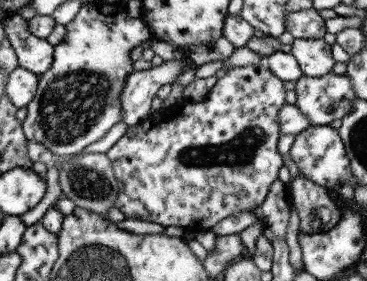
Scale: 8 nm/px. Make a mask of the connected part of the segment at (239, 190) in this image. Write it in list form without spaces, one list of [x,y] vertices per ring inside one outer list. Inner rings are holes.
[[[264,64],[228,68],[224,75],[216,80],[204,97],[204,101],[194,103],[194,105],[190,101],[174,101],[172,107],[160,108],[156,115],[152,113],[152,117],[145,117],[138,125],[127,127],[126,132],[104,153],[105,157],[110,160],[110,167],[118,186],[118,195],[116,195],[113,207],[124,214],[124,219],[140,219],[140,221],[160,224],[164,228],[175,225],[184,229],[186,226],[191,226],[199,231],[209,230],[218,221],[234,216],[238,212],[250,212],[253,208],[259,208],[269,185],[276,181],[278,169],[282,165],[282,159],[276,148],[276,142],[280,135],[278,112],[285,103],[286,90],[282,82],[278,77],[274,77]]]

